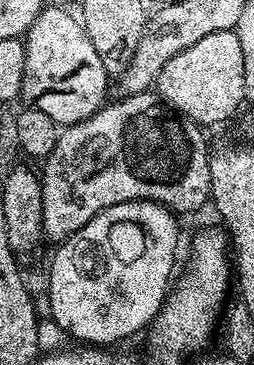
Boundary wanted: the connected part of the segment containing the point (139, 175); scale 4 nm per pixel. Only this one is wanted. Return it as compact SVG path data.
M156 92L122 96L121 101L110 100L87 120L64 126L58 132L55 151L44 158L45 170L40 170L43 191L44 236L53 243L65 241L79 231L95 215L107 207L128 201L160 201L178 214L189 213L210 200L210 146L205 146L202 126L190 117L183 117L166 105Z

